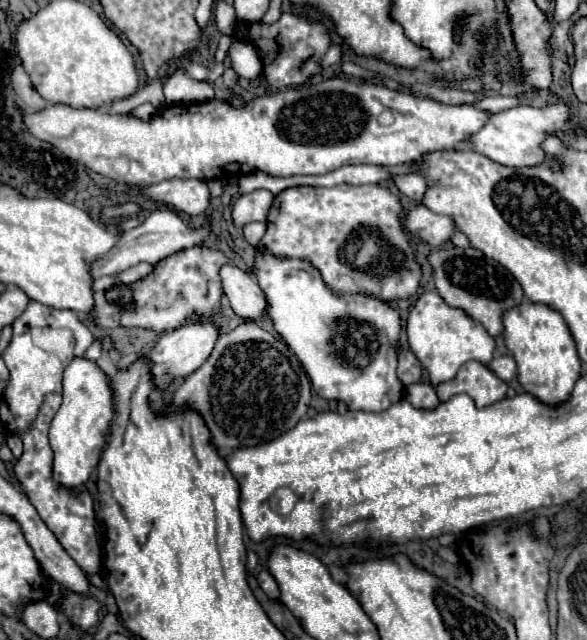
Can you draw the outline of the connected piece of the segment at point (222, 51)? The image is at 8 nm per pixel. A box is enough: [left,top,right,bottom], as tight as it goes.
[213,34,232,62]

